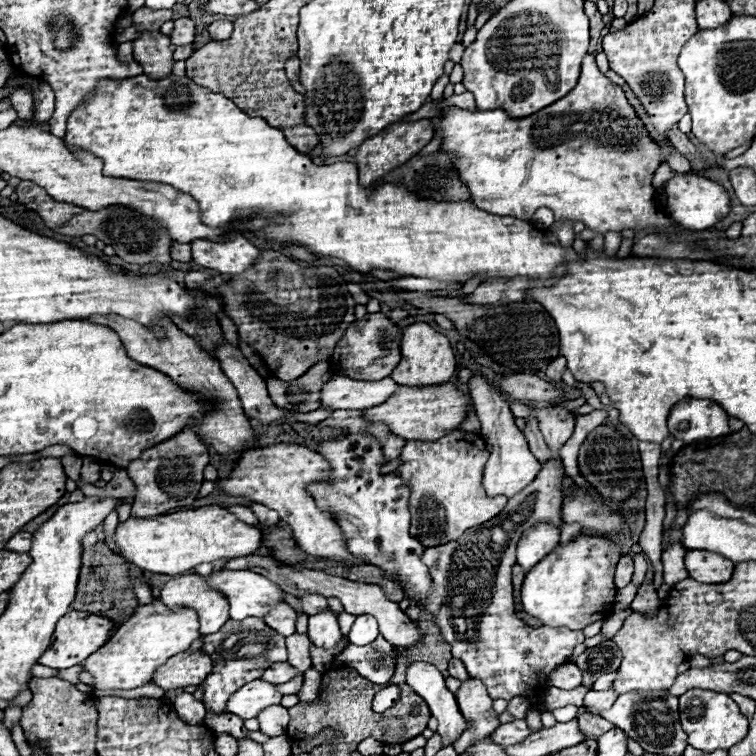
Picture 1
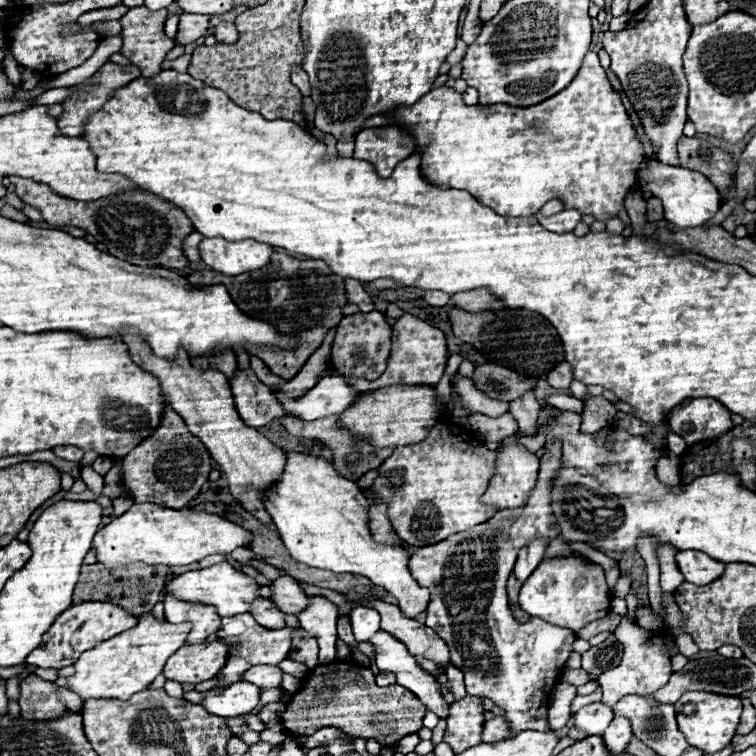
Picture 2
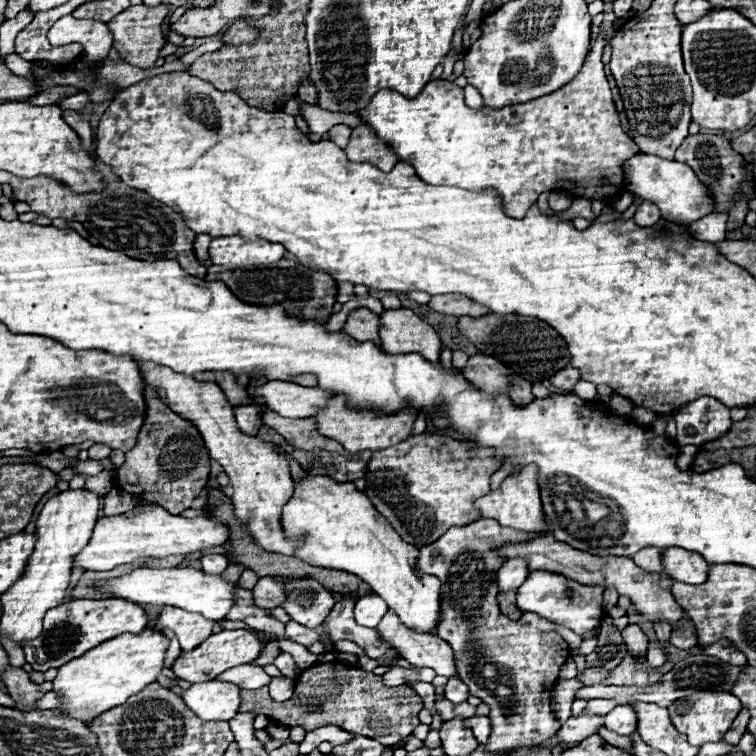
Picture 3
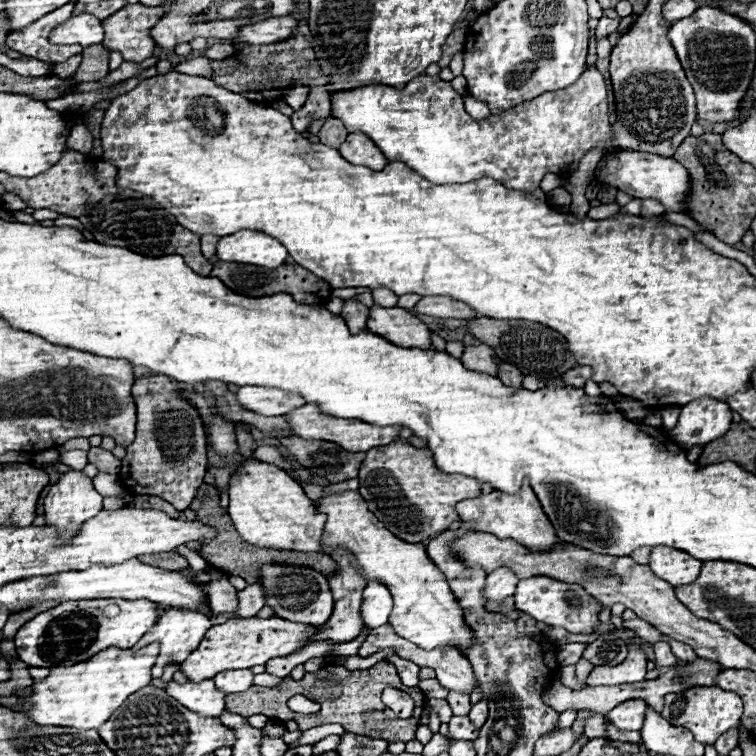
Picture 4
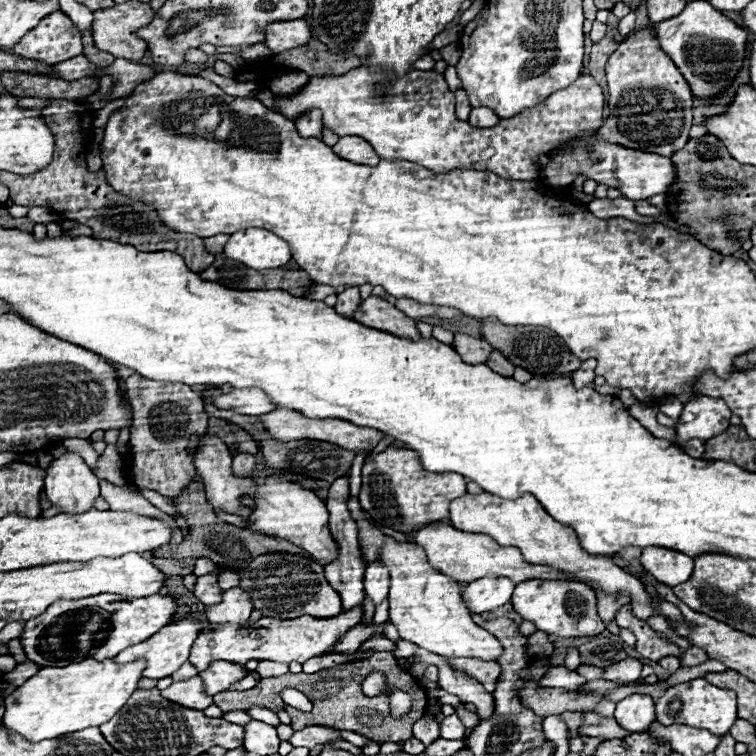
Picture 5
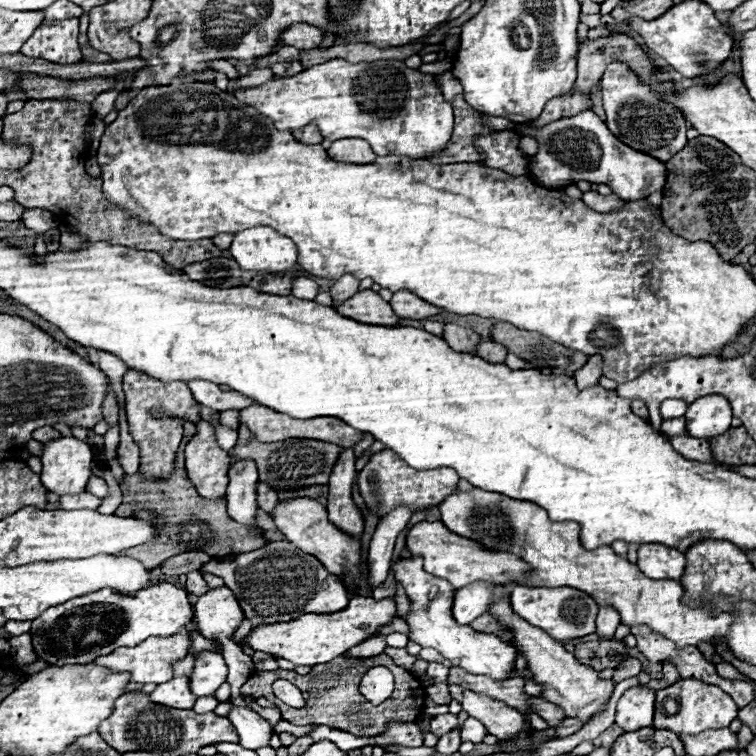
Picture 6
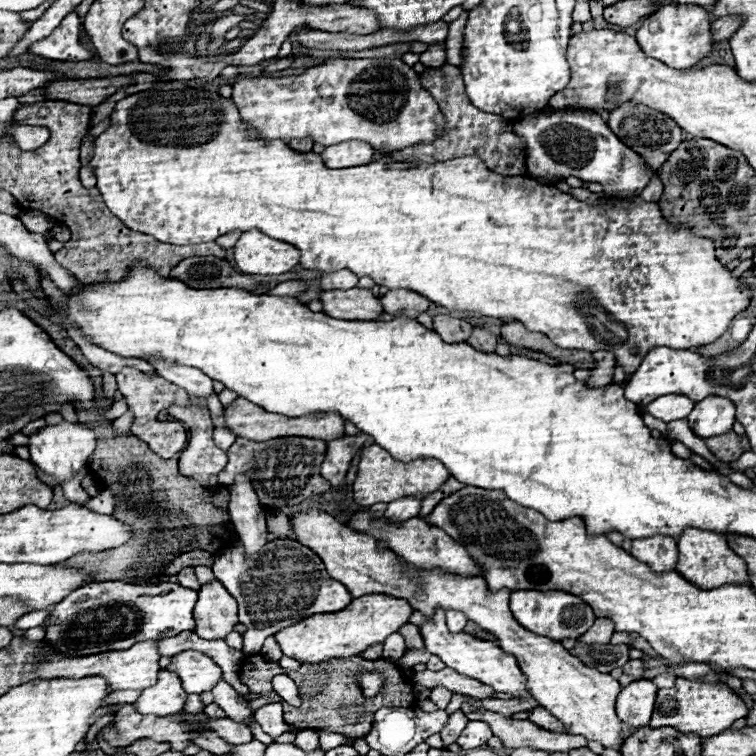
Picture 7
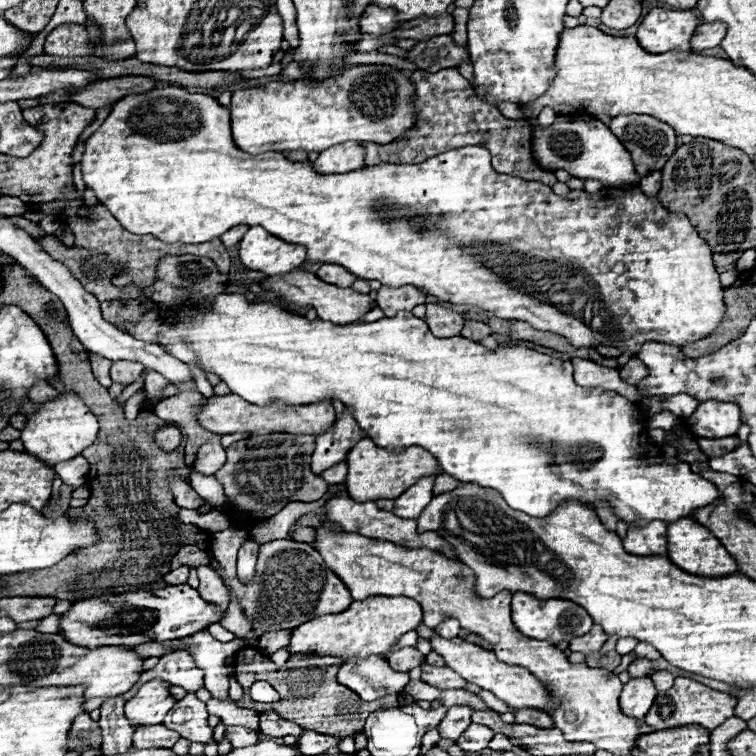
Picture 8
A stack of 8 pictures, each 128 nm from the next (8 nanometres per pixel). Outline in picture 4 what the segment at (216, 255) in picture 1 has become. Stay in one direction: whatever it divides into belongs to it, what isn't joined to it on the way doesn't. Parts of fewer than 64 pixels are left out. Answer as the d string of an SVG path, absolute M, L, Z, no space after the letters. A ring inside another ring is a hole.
M240 230L224 236L216 254L226 262L244 262L264 268L278 268L288 258L286 248L276 238L258 230Z

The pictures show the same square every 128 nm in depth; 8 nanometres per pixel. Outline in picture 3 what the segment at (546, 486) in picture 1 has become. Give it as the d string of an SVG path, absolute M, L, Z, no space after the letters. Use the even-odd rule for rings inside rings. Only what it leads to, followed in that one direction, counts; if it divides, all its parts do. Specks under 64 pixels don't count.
M478 520L470 522L466 526L452 526L446 530L444 536L440 536L436 542L420 548L418 556L418 570L424 574L438 576L442 582L442 616L440 626L436 628L436 634L446 640L456 658L456 666L460 670L460 678L470 688L470 694L482 698L484 704L490 706L490 724L492 734L486 742L486 750L494 754L510 754L520 746L534 746L542 744L556 730L562 726L562 722L552 714L550 708L550 692L554 682L558 680L560 666L568 660L568 644L554 632L554 622L544 622L537 614L523 613L520 620L510 620L504 616L498 608L498 586L496 586L496 570L504 564L496 554L490 550L506 544L506 542L526 542L536 538L536 534L520 534L518 530L504 530L498 522L492 520Z

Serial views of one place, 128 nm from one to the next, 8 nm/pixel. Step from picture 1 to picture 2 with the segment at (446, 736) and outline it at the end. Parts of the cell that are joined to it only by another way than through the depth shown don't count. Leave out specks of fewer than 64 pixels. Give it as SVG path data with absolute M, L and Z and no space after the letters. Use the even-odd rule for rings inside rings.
M384 630L374 634L368 642L374 646L374 662L382 672L394 672L398 684L412 690L430 712L442 718L448 716L448 702L440 692L440 684L432 674L416 664L402 642L384 634Z

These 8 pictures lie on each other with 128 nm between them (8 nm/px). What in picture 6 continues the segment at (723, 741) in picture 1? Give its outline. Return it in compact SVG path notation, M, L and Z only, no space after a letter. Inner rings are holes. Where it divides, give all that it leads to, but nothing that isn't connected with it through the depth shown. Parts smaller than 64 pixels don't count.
M680 678L676 684L656 692L654 728L658 730L672 730L676 734L700 734L704 730L726 728L736 716L738 706L728 694L724 694L724 690L696 678Z

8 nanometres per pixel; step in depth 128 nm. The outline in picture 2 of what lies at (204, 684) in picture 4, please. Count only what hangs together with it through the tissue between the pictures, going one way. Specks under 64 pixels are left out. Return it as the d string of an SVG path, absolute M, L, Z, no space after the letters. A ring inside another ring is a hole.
M234 682L226 686L224 690L208 690L202 692L202 706L208 714L222 716L222 718L236 718L242 714L248 714L260 698L260 688L249 682Z

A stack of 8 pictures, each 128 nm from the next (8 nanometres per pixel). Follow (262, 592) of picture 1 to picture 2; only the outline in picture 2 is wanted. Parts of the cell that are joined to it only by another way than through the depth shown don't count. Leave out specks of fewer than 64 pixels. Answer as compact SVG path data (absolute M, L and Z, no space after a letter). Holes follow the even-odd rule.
M222 562L222 564L214 564L210 568L190 570L190 572L184 572L180 576L172 578L164 586L164 594L174 596L184 602L192 602L192 604L216 606L216 612L220 616L236 616L236 614L244 614L250 610L252 600L258 598L258 592L256 592L258 588L260 586L254 582L254 578L240 574L234 566L230 566L228 562Z

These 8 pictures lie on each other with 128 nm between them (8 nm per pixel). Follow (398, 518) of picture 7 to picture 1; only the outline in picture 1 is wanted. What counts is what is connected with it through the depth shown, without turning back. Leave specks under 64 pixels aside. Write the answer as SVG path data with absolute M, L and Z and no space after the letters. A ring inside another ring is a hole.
M362 614L352 624L352 630L348 632L348 640L354 646L366 646L378 638L378 622L370 614Z

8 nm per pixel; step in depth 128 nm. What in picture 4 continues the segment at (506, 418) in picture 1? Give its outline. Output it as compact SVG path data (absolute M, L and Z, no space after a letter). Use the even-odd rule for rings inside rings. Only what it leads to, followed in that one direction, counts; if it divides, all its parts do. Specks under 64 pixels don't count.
M524 482L520 494L514 494L514 496L500 494L494 490L490 494L478 496L478 498L462 500L456 504L456 512L458 512L458 520L472 522L474 530L490 532L490 534L498 536L500 540L508 540L508 538L516 540L518 544L522 544L524 548L528 548L532 552L546 552L562 542L556 536L554 526L548 522L548 516L544 514L536 494L532 494L532 488L528 486L528 482Z

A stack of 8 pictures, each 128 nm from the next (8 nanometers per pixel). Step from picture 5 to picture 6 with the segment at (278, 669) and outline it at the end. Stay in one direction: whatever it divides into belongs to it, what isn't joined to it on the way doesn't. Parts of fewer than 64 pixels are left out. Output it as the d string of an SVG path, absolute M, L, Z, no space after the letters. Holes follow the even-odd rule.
M254 652L252 660L254 660L254 666L260 668L260 670L274 670L274 668L278 668L276 660L270 654L264 654L264 652Z

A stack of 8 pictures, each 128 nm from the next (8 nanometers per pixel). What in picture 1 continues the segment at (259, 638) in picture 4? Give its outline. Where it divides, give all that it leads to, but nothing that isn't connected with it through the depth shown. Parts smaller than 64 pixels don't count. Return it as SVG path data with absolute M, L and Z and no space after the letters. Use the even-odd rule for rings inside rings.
M196 650L196 652L180 652L174 658L168 658L160 670L156 670L152 682L164 690L184 688L184 686L200 686L206 676L212 672L212 658L210 654Z

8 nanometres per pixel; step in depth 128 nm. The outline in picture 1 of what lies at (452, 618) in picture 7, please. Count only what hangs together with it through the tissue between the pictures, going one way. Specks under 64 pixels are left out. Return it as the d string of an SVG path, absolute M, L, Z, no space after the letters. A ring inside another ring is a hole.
M534 526L526 530L518 542L516 558L524 572L528 572L536 562L540 562L546 554L550 554L560 540L560 530L556 526Z

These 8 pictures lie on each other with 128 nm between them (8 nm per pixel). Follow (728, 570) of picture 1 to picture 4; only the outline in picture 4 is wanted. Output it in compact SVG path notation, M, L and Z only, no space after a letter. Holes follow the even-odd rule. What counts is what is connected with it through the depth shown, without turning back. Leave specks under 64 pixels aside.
M654 546L650 552L648 566L658 578L670 582L672 586L682 586L696 580L702 562L692 558L690 554L684 554L682 550L672 550L668 546Z

